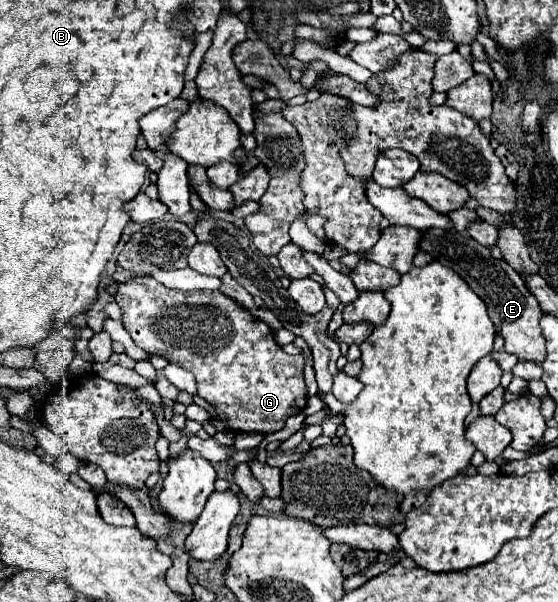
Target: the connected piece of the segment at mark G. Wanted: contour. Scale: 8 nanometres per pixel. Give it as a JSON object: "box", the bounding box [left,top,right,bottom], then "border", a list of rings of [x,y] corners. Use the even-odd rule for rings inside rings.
{"box":[116,277,306,433],"border":[[[140,277],[118,287],[116,303],[124,313],[122,323],[134,343],[146,353],[162,355],[170,363],[194,373],[198,395],[218,411],[218,417],[234,433],[276,433],[290,415],[296,415],[306,407],[304,355],[284,353],[274,341],[274,331],[264,321],[220,291],[174,291],[152,277]]]}

